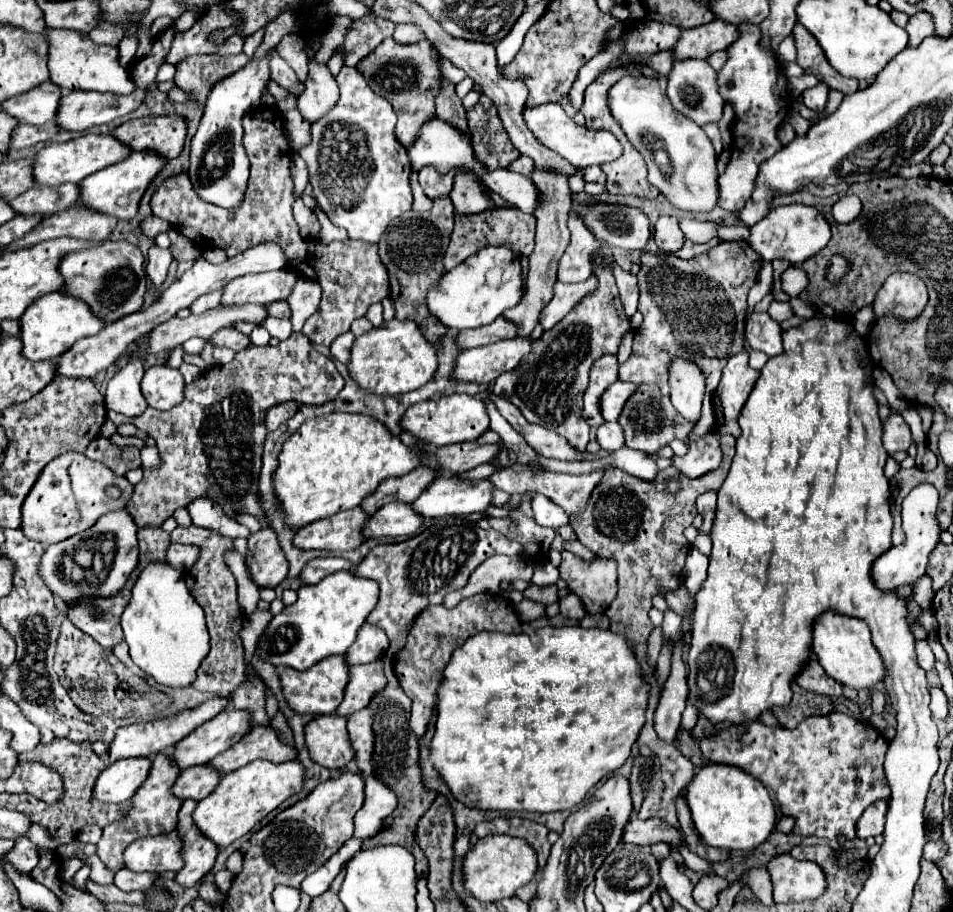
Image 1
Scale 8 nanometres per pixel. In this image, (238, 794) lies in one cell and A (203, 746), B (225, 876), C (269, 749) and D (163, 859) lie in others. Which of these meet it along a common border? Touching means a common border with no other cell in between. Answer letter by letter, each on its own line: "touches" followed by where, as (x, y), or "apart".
A: apart
B: apart
C: touches (255, 761)
D: apart

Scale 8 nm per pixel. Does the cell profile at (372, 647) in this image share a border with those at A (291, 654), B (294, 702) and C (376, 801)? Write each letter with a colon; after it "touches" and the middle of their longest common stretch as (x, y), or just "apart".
A: touches (355, 638)
B: touches (345, 661)
C: apart

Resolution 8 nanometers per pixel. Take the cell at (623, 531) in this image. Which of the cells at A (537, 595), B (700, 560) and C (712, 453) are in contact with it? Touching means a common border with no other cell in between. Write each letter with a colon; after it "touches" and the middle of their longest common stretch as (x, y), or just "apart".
A: apart
B: touches (684, 564)
C: touches (706, 472)

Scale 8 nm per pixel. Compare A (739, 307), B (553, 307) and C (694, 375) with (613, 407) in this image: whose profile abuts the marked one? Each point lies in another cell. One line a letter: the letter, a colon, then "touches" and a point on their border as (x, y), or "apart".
A: touches (627, 381)
B: apart
C: apart

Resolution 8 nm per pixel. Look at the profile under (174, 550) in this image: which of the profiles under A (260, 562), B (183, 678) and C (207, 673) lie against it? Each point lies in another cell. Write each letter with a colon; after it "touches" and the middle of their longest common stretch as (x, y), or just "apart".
A: apart
B: touches (174, 567)
C: touches (193, 563)

